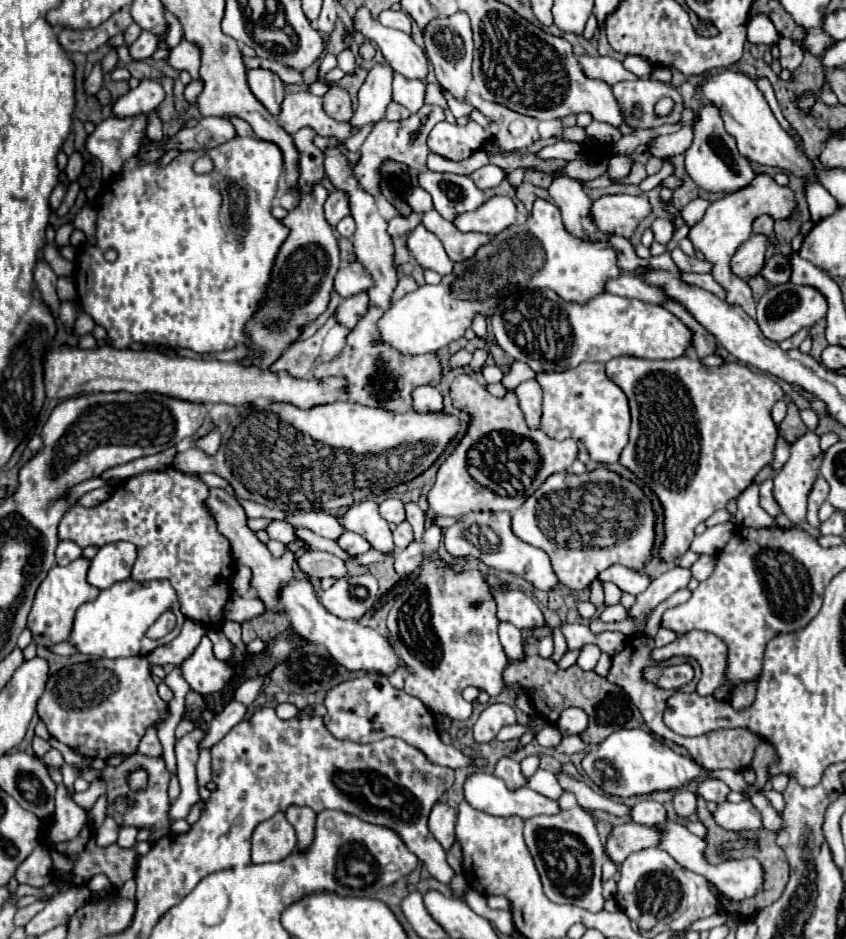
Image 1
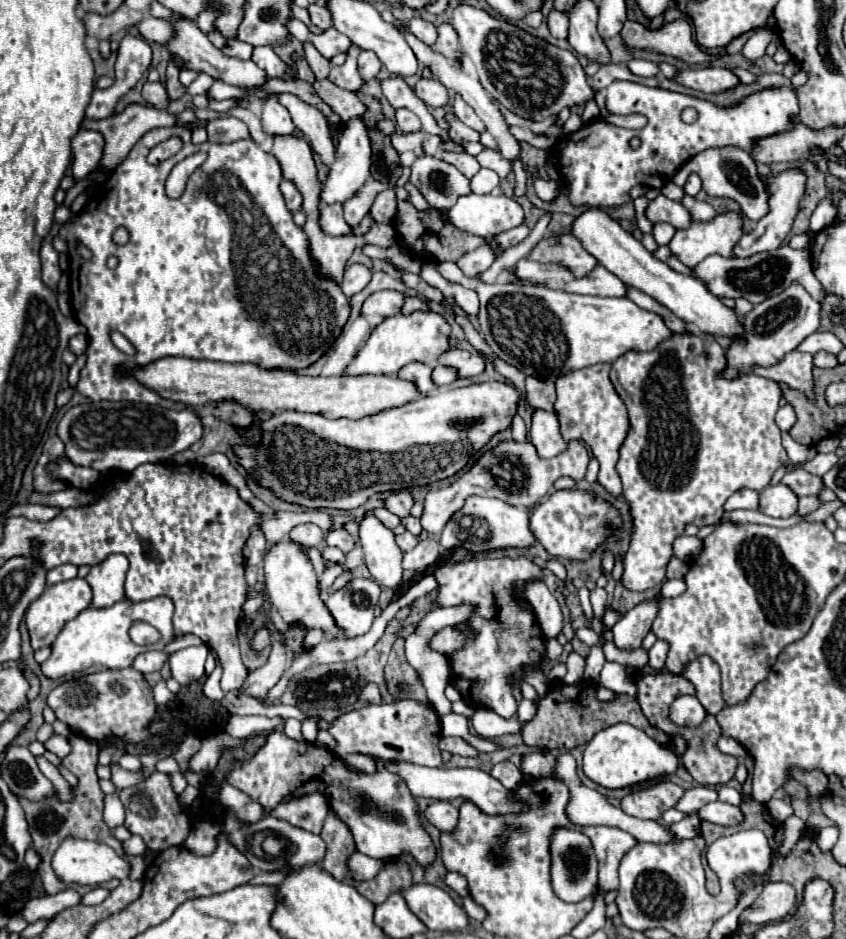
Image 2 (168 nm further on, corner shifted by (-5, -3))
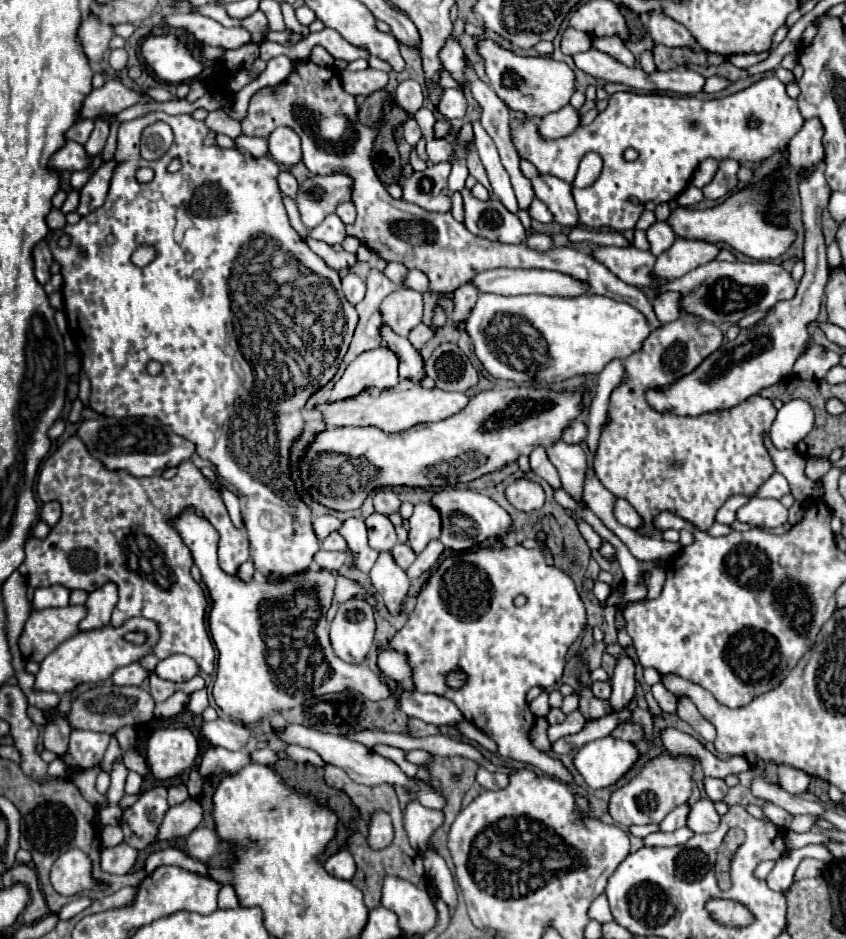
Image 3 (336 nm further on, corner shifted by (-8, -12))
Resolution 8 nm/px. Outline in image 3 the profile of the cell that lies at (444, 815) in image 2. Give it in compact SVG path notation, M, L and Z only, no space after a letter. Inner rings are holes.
M411 800L405 806L403 826L405 826L405 832L409 836L411 846L419 852L427 850L429 838L441 826L441 822L443 822L443 814L439 810L425 808L417 800Z

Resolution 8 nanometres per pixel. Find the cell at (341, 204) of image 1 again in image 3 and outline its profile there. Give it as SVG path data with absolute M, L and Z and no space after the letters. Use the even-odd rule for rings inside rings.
M329 214L317 228L311 230L309 234L315 240L327 242L327 244L341 244L345 238L345 224L341 222L341 218L337 214Z

